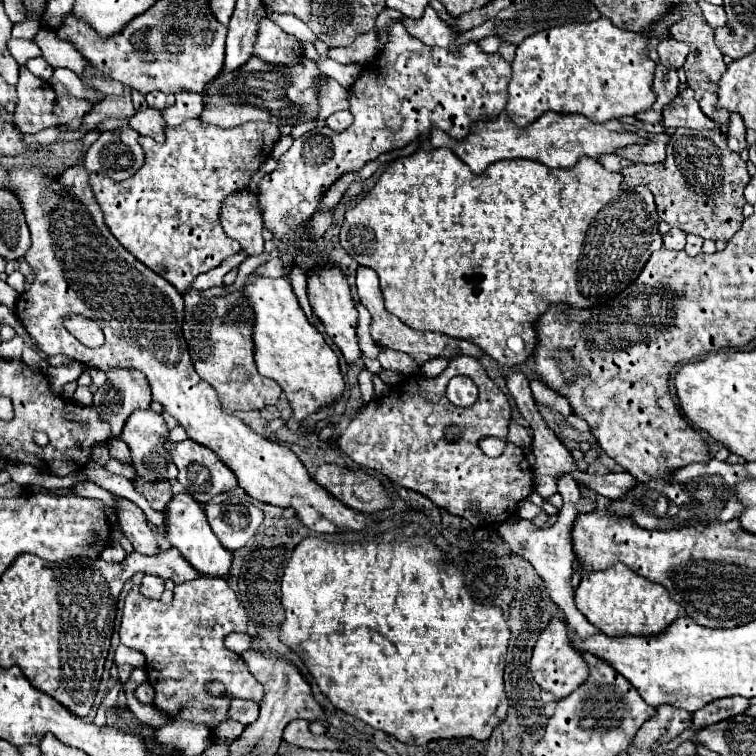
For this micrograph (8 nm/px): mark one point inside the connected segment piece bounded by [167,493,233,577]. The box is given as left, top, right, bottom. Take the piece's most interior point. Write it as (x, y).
(189, 532)

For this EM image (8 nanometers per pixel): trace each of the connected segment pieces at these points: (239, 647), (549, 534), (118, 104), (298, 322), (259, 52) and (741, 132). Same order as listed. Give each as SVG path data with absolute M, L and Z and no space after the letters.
M229 633L225 637L225 647L229 647L229 651L233 651L237 655L251 649L251 645L253 645L253 637L247 633Z
M559 477L557 479L558 492L563 495L563 507L559 511L559 517L557 517L557 523L547 527L547 529L539 529L535 527L531 521L519 521L519 523L511 523L511 521L505 521L503 525L497 527L497 533L499 537L509 545L509 549L521 557L525 557L537 571L537 575L545 581L545 587L547 587L547 593L549 597L563 609L565 617L567 617L567 625L569 629L577 635L577 637L593 637L597 635L599 631L585 619L585 615L575 607L575 591L571 587L571 573L573 573L573 539L571 539L571 531L573 531L573 523L579 515L577 511L577 501L581 497L579 493L579 487L577 487L577 481L573 481L571 477Z
M107 95L101 103L97 103L97 105L81 119L81 121L83 121L81 129L75 131L75 133L71 133L71 137L73 137L73 139L81 139L87 131L95 129L97 123L101 123L101 121L107 119L107 117L129 119L129 117L133 117L133 113L135 113L135 109L133 109L133 105L131 105L131 97L127 97L127 95L123 95L123 97Z
M249 275L243 287L243 295L249 301L251 309L253 309L253 343L255 343L255 365L259 369L261 375L271 377L273 381L277 381L283 389L283 393L287 395L295 417L297 419L305 419L305 415L317 411L319 407L325 407L327 403L335 401L341 397L343 393L343 375L339 371L339 361L337 355L333 353L333 349L327 345L325 337L307 321L295 293L293 287L287 279L269 279L269 277L257 277L257 275Z
M264 18L259 23L253 55L265 63L289 65L293 61L299 61L303 57L303 51L301 43L293 35L285 33L269 18Z
M731 113L727 143L729 143L729 149L733 149L737 153L741 153L747 147L747 143L745 143L745 125L743 125L739 113Z

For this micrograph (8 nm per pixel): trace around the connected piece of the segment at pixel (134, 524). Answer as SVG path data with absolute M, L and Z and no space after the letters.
M117 495L113 497L115 497L115 513L119 519L119 527L125 533L125 537L131 541L133 549L143 555L157 553L159 545L155 541L155 531L147 523L145 513L129 499L117 497Z

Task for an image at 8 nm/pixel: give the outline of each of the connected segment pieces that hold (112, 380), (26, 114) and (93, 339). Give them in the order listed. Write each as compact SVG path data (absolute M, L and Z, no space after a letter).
M113 369L113 373L107 373L107 377L109 383L97 389L93 405L101 421L109 421L112 437L119 438L127 417L133 411L149 409L151 393L145 375L137 373L135 369Z
M25 65L20 67L17 83L15 125L23 133L37 133L47 127L57 127L51 115L56 94L48 82L34 76Z
M81 315L67 317L65 327L69 329L69 333L73 333L87 347L101 347L103 345L101 329L93 321L89 321L87 317L81 317Z

